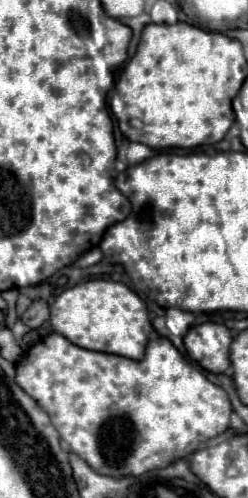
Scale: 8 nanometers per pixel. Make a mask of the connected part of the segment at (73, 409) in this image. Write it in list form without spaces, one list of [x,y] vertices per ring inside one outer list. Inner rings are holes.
[[[50,333],[46,339],[38,341],[36,345],[32,345],[24,355],[22,359],[16,363],[16,383],[40,405],[42,411],[48,413],[52,425],[56,427],[56,431],[60,433],[62,441],[66,441],[72,451],[76,455],[80,455],[96,473],[102,473],[102,475],[142,475],[146,471],[152,471],[152,469],[160,469],[160,467],[166,467],[172,463],[174,457],[186,457],[190,453],[194,453],[198,447],[202,447],[206,441],[222,435],[228,427],[230,427],[230,415],[232,415],[232,405],[230,405],[230,399],[226,395],[226,391],[222,391],[220,387],[216,387],[214,383],[210,383],[166,337],[154,337],[148,341],[146,345],[146,355],[144,359],[140,361],[134,361],[134,359],[126,359],[126,357],[120,357],[120,355],[110,355],[110,353],[98,353],[98,351],[88,351],[88,349],[82,349],[74,343],[70,343],[64,335],[60,333]]]

